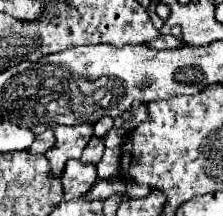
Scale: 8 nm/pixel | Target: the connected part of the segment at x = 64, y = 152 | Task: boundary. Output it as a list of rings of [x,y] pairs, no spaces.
[[[82,123],[82,125],[56,125],[56,143],[50,151],[46,151],[52,173],[60,175],[60,171],[64,169],[64,163],[68,159],[80,159],[82,149],[86,147],[88,139],[94,133],[94,125],[92,123]]]

